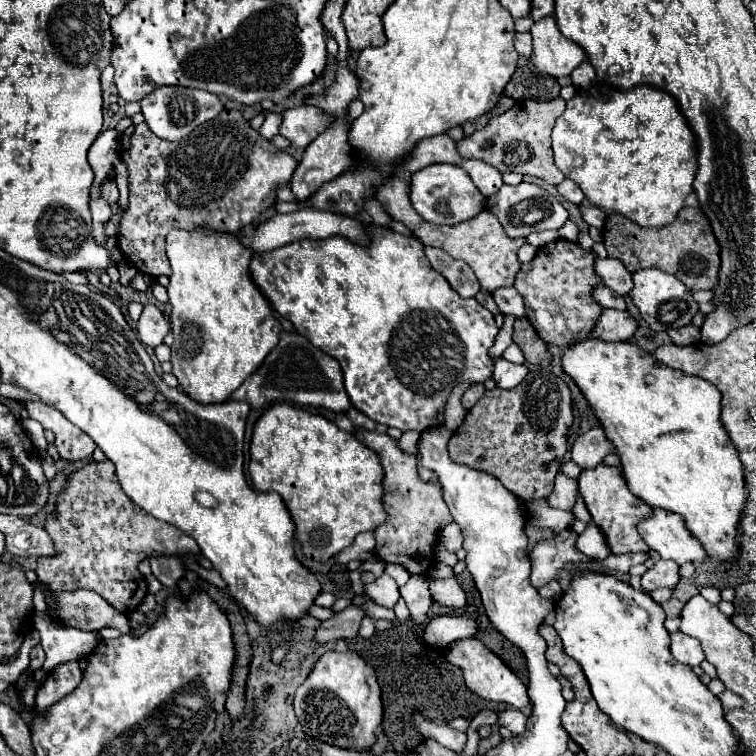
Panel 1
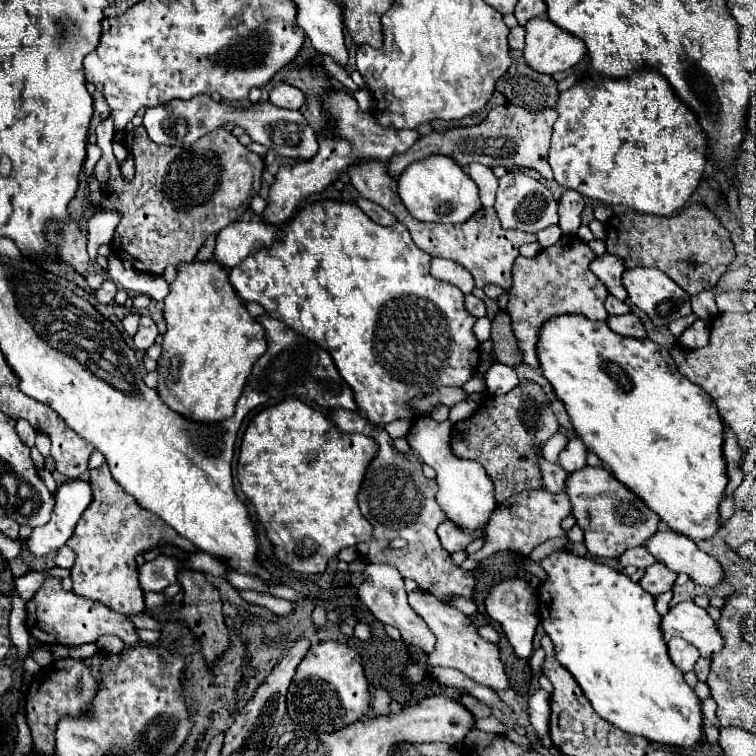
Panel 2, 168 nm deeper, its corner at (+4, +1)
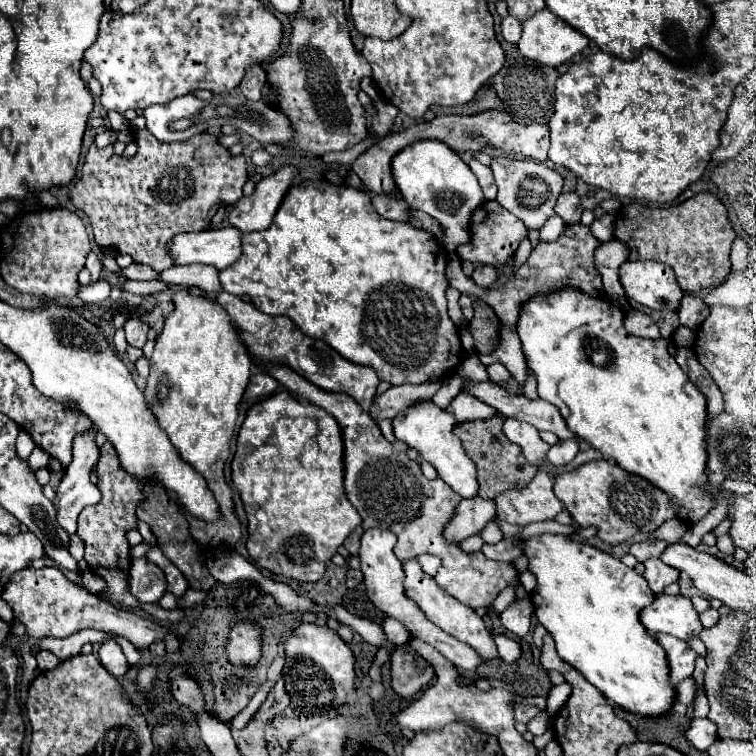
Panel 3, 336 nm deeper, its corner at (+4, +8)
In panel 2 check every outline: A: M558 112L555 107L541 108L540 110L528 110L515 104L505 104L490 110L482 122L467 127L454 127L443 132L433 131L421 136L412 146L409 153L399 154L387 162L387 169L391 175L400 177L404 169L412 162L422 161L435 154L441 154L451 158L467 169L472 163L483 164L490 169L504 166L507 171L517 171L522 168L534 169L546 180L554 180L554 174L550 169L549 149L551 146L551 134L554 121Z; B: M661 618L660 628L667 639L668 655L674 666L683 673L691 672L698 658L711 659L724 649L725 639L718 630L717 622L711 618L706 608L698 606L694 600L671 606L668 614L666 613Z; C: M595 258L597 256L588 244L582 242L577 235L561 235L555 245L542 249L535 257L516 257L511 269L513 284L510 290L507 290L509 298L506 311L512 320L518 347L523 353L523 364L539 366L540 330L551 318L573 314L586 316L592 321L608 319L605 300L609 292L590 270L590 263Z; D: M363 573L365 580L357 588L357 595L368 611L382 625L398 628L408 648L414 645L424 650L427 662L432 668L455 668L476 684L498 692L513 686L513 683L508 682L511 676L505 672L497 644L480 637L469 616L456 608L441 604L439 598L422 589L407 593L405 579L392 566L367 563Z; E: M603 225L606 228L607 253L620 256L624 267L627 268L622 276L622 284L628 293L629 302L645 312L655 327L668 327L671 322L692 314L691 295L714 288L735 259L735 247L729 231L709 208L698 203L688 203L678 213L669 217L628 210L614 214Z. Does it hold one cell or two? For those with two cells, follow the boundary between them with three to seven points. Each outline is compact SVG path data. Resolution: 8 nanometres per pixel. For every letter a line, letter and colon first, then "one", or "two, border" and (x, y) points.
A: one
B: two, border (667, 639), (670, 636), (683, 637), (698, 650), (701, 656)
C: one
D: two, border (407, 593), (407, 603), (423, 620), (435, 637), (433, 649), (425, 655)
E: two, border (627, 269), (640, 265), (657, 267), (690, 295)

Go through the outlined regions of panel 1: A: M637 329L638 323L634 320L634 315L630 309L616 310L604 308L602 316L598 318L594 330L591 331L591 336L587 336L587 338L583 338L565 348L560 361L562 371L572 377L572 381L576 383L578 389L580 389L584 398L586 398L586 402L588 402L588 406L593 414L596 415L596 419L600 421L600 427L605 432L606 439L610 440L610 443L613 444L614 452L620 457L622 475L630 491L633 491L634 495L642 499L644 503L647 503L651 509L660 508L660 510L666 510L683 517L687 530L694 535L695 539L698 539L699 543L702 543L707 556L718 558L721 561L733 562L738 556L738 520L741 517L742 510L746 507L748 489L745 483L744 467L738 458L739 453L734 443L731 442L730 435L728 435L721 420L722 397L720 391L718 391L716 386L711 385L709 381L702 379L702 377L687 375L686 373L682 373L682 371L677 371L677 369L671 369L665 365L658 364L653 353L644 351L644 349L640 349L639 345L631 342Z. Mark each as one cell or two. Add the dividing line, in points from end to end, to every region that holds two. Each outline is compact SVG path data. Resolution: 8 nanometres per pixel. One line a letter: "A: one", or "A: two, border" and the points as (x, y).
A: two, border (591, 336), (609, 341), (630, 341)

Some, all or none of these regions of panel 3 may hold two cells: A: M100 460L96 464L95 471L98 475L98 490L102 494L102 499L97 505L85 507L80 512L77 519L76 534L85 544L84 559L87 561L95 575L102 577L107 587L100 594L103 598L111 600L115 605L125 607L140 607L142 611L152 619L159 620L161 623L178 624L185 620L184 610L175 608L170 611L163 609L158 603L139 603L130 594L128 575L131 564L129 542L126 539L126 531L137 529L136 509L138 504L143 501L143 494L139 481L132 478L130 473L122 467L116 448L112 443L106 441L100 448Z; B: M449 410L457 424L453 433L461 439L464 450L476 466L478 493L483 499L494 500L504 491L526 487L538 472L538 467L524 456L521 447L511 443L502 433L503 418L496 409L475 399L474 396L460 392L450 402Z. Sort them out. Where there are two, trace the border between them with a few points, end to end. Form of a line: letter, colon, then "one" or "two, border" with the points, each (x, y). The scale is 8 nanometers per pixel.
A: one
B: two, border (499, 414), (489, 419), (467, 420), (457, 423)

